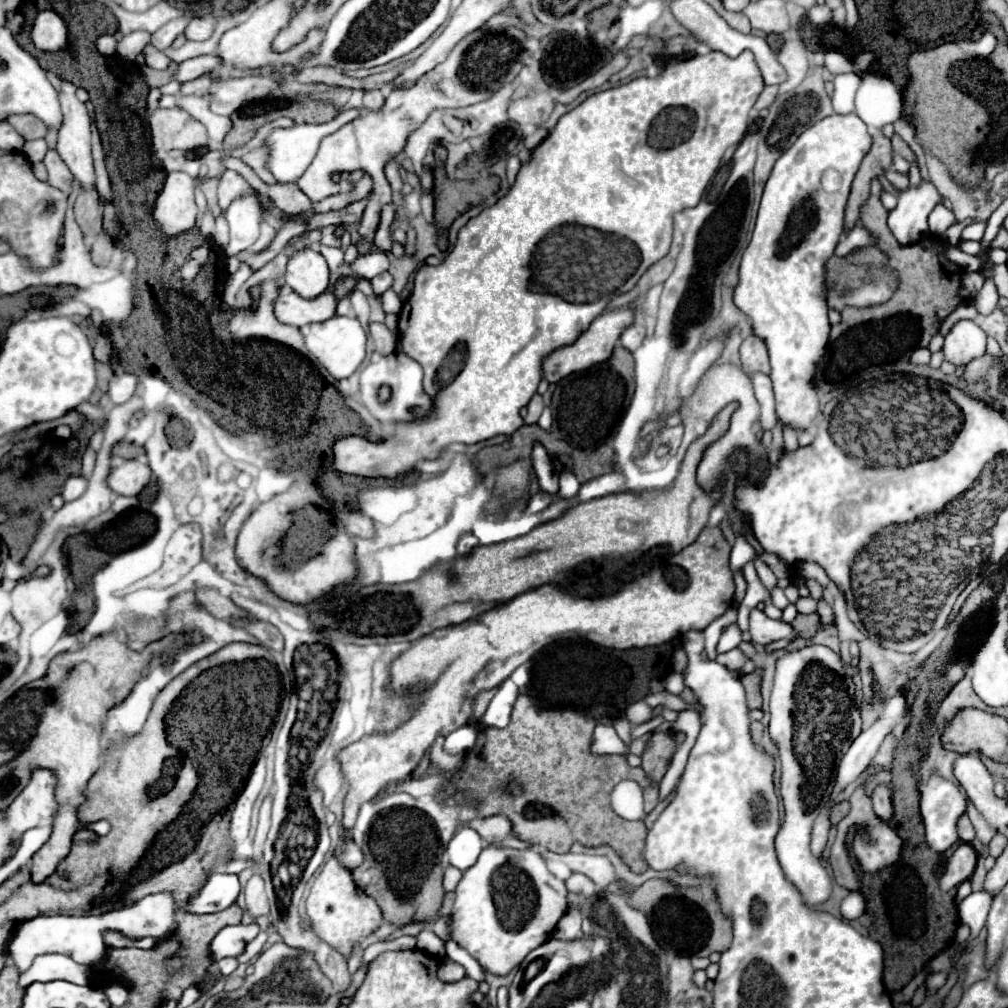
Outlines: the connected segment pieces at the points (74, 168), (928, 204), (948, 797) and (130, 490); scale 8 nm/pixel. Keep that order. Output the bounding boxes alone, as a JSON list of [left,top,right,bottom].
[[57,81,95,187],[887,181,939,245],[919,775,967,853],[109,459,151,497]]

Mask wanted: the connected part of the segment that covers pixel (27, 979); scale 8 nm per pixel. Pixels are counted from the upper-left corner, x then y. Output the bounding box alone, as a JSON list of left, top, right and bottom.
[19,953,91,987]

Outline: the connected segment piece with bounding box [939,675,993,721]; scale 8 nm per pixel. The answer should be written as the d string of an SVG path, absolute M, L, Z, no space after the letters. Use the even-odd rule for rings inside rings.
M965 675L951 691L949 695L941 701L939 711L943 713L943 719L953 719L957 715L957 711L965 709L965 707L975 707L975 709L983 709L983 711L993 711L989 705L985 705L979 695L975 695L973 687L971 687L971 679Z

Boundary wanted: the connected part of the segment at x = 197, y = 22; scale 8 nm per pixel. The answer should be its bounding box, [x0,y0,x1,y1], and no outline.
[185,15,217,41]

